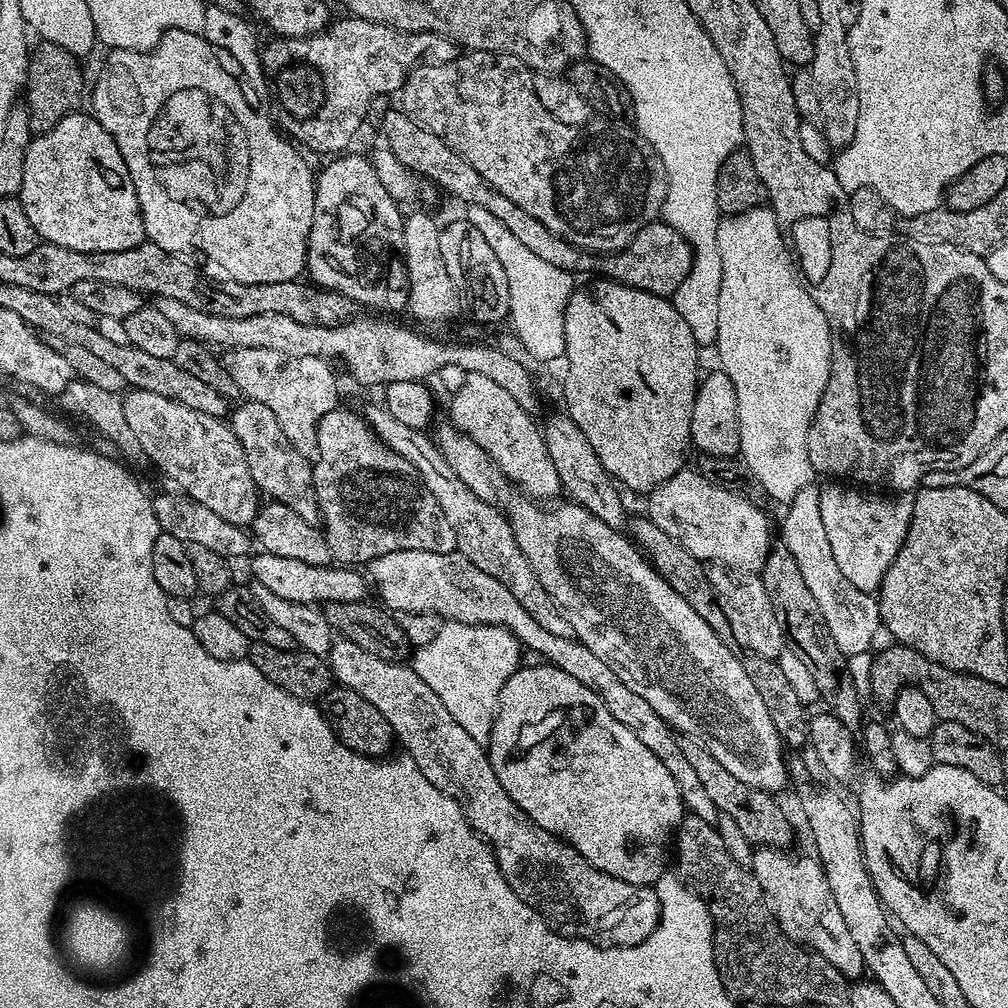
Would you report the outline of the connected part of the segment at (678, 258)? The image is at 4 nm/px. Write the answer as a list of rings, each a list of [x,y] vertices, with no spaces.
[[[403,109],[386,111],[382,118],[382,128],[386,136],[386,146],[398,158],[398,162],[402,162],[402,166],[406,166],[425,181],[433,180],[438,187],[445,188],[452,196],[457,196],[464,206],[482,206],[490,210],[490,214],[494,214],[494,218],[498,218],[498,222],[502,222],[502,226],[506,226],[506,230],[510,230],[510,234],[514,234],[514,238],[518,238],[522,246],[538,254],[541,265],[558,266],[569,274],[588,272],[592,267],[596,267],[601,277],[665,298],[672,297],[678,286],[686,282],[686,274],[690,274],[692,247],[690,242],[686,242],[686,238],[682,238],[682,234],[678,234],[678,230],[674,230],[674,226],[663,222],[647,224],[645,228],[638,230],[636,237],[622,251],[593,255],[574,247],[558,234],[546,230],[546,226],[542,226],[538,218],[514,206],[514,202],[510,202],[506,194],[491,188],[482,178],[482,174],[478,174],[478,170],[474,170],[470,162],[466,162],[466,158],[462,158],[449,144],[442,142],[438,134],[423,128]]]

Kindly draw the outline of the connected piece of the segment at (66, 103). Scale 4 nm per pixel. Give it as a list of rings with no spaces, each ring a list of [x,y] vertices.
[[[45,42],[38,43],[30,52],[26,91],[28,102],[26,109],[29,114],[29,125],[33,133],[39,134],[58,126],[62,118],[77,111],[81,107],[80,99],[85,99],[84,72],[80,69],[81,61],[60,45]]]

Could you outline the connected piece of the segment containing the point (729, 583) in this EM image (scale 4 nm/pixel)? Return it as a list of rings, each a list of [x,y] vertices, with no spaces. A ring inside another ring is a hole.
[[[723,566],[709,567],[707,573],[716,601],[730,621],[730,630],[734,630],[735,643],[741,644],[745,653],[779,661],[780,655],[786,652],[784,631],[774,614],[774,606],[770,606],[770,594],[766,594],[766,586],[759,575],[755,572],[737,572],[734,568]]]

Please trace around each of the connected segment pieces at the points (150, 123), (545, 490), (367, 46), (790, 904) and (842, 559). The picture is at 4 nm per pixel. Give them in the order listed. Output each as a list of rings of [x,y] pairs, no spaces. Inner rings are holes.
[[[171,28],[171,30],[165,32],[164,36],[160,39],[160,43],[156,45],[156,48],[150,49],[149,52],[135,52],[134,50],[113,48],[107,54],[109,55],[108,65],[105,66],[104,73],[97,78],[96,85],[94,85],[93,88],[91,85],[90,88],[90,100],[92,96],[92,108],[90,107],[90,112],[91,115],[96,117],[100,127],[107,130],[110,134],[110,138],[114,138],[114,142],[118,146],[118,150],[121,151],[122,158],[125,159],[126,166],[130,170],[130,178],[134,182],[134,190],[138,194],[138,202],[140,203],[140,213],[144,219],[145,237],[147,237],[151,243],[162,246],[162,250],[174,252],[178,256],[183,256],[185,258],[196,258],[192,256],[201,256],[201,258],[204,259],[204,264],[202,263],[203,271],[207,273],[209,277],[217,276],[217,278],[212,278],[215,278],[220,282],[231,282],[233,284],[273,284],[274,282],[290,282],[291,280],[300,280],[308,263],[308,235],[310,234],[312,219],[314,218],[314,198],[316,197],[316,176],[314,175],[314,168],[312,172],[311,166],[304,161],[303,154],[305,155],[305,153],[301,151],[301,149],[297,147],[291,139],[285,138],[285,140],[283,140],[283,138],[276,133],[275,126],[272,125],[271,122],[268,121],[267,118],[264,117],[250,101],[248,101],[248,96],[244,93],[243,86],[236,81],[237,73],[233,71],[231,67],[228,69],[227,66],[220,61],[222,56],[218,49],[215,48],[208,40],[204,39],[200,32],[187,32],[186,30]]]
[[[470,372],[462,390],[451,393],[450,400],[452,400],[451,423],[459,432],[463,432],[478,444],[485,455],[496,465],[497,473],[509,485],[517,484],[521,488],[517,489],[525,497],[537,502],[552,502],[559,497],[556,495],[561,495],[558,470],[554,470],[554,462],[550,462],[550,454],[546,450],[541,425],[539,423],[536,425],[532,421],[535,420],[533,413],[522,410],[522,406],[518,406],[518,402],[514,402],[514,398],[510,398],[510,394],[506,394],[506,390],[502,390],[502,386],[498,386],[491,378],[482,378],[482,374]]]
[[[349,15],[347,19],[337,19],[329,23],[324,31],[313,36],[272,38],[262,48],[262,63],[267,79],[272,79],[276,96],[280,99],[285,114],[292,119],[288,124],[292,131],[291,139],[299,142],[305,149],[332,152],[328,154],[343,153],[347,149],[344,147],[355,138],[360,123],[367,118],[372,103],[379,96],[384,96],[387,92],[399,93],[412,69],[421,62],[429,60],[433,64],[445,64],[458,55],[458,45],[453,40],[433,32],[403,32],[353,15]]]
[[[763,846],[757,847],[755,849],[756,852],[752,856],[752,864],[750,863],[750,871],[753,876],[756,877],[756,880],[760,883],[760,889],[764,892],[764,899],[776,921],[777,924],[780,925],[781,932],[784,933],[785,936],[788,937],[789,940],[794,941],[794,943],[799,944],[801,946],[807,946],[811,951],[817,952],[818,954],[822,954],[822,958],[826,958],[826,962],[830,962],[830,966],[834,966],[838,969],[840,973],[842,973],[845,977],[848,976],[856,976],[852,978],[860,978],[865,975],[866,969],[864,966],[864,959],[862,958],[862,950],[858,950],[858,942],[854,942],[854,937],[850,934],[849,928],[846,926],[846,922],[842,919],[842,914],[838,910],[838,902],[834,902],[834,894],[830,894],[830,882],[826,882],[826,878],[824,877],[824,871],[822,870],[822,866],[820,865],[819,860],[813,858],[811,855],[808,856],[795,856],[792,853],[792,850],[781,850],[779,848],[766,848]]]
[[[844,482],[825,484],[828,485],[820,488],[820,521],[826,525],[826,538],[830,542],[829,550],[834,553],[834,562],[858,590],[875,593],[898,550],[902,550],[914,514],[914,499],[908,494],[881,494]]]

